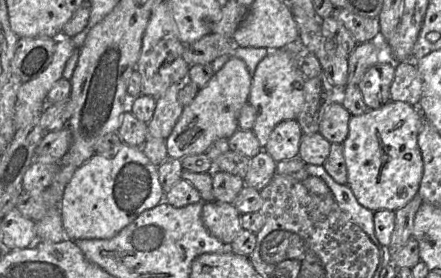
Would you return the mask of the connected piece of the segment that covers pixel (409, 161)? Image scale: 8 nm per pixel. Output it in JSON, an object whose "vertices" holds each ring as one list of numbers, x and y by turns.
{"vertices":[[399,101,350,117,348,135,342,143,347,185,362,206,373,212,397,211,418,193,423,175,418,135,424,121,418,106]]}

